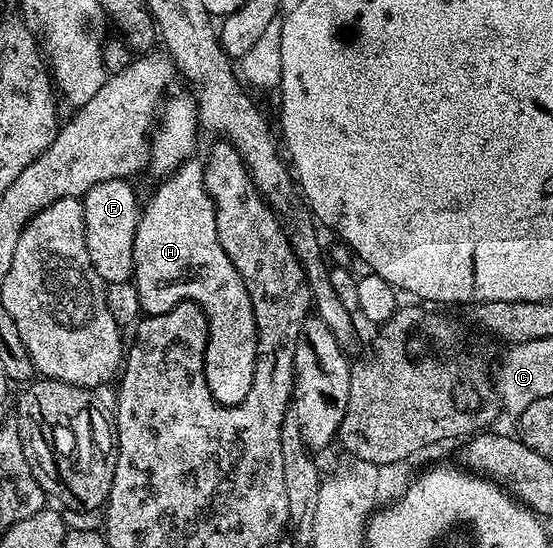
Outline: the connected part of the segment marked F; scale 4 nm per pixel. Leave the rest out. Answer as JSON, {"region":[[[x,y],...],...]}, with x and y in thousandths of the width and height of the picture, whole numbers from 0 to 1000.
{"region":[[[226,327],[181,330],[181,338],[166,338],[166,345],[146,358],[159,465],[166,469],[174,498],[181,498],[193,518],[226,516],[242,498],[242,434],[250,416],[253,367],[250,370],[250,356],[239,336]]]}

